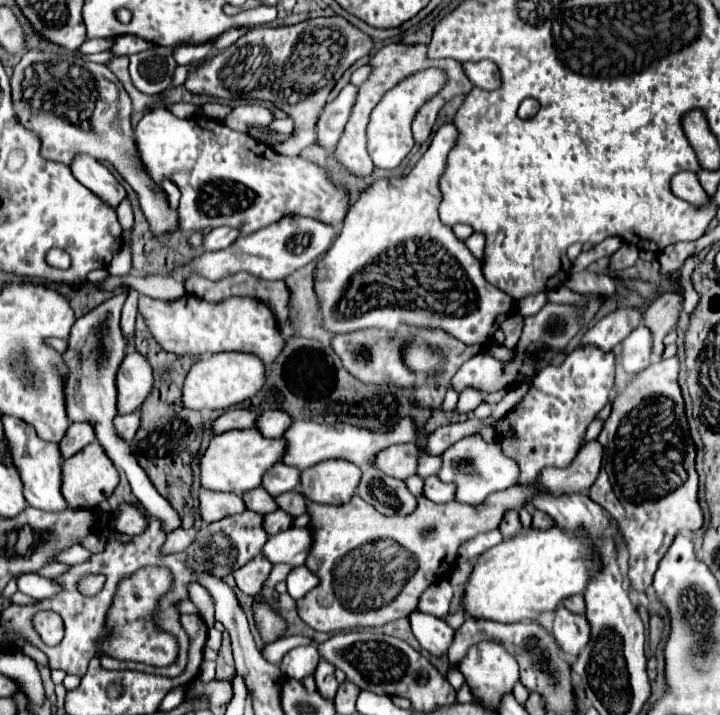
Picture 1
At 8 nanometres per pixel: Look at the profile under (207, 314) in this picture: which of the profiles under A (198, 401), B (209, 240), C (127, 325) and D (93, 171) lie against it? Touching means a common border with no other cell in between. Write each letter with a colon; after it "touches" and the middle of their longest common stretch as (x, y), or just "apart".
A: touches (235, 351)
B: apart
C: touches (137, 305)
D: apart

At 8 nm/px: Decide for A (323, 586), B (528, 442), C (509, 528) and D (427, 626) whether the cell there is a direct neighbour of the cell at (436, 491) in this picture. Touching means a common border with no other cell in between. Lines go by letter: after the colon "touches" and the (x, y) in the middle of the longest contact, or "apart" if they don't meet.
A: touches (436, 502)
B: apart
C: apart
D: apart

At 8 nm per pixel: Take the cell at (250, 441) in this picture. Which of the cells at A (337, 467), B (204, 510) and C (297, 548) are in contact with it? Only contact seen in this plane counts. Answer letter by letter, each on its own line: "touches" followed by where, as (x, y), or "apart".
A: apart
B: touches (222, 491)
C: apart

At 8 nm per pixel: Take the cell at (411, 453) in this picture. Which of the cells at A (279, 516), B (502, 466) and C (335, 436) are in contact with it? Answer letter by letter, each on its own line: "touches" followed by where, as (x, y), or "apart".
A: apart
B: apart
C: touches (387, 446)

